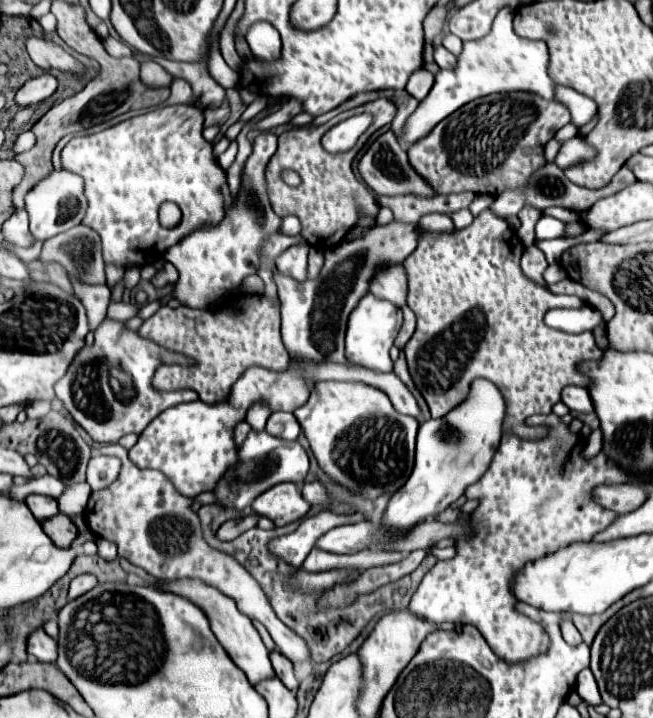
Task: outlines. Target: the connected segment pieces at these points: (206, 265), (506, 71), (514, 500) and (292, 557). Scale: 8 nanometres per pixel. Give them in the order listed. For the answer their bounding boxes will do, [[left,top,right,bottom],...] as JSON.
[[165,134,281,308],[399,8,559,146],[409,414,629,662],[269,512,361,566]]

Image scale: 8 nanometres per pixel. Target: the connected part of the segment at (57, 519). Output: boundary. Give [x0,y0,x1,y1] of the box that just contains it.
[41,514,77,548]

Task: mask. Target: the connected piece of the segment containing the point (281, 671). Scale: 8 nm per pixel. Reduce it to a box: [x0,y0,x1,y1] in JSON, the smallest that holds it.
[271,652,299,690]

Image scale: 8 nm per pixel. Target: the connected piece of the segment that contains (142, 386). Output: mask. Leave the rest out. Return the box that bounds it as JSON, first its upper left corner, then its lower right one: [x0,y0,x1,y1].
[55,318,197,444]

